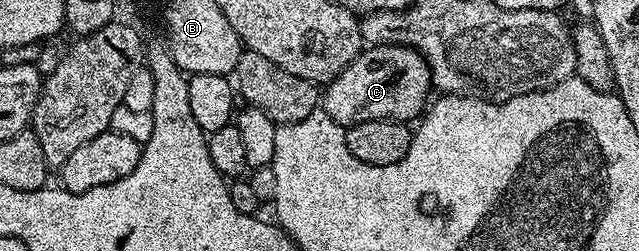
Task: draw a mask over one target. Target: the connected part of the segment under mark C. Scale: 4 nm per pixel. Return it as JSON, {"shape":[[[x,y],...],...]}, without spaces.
{"shape":[[[372,45],[360,51],[349,67],[322,90],[321,109],[344,127],[362,121],[411,123],[428,108],[430,93],[433,93],[431,72],[417,50],[408,45]]]}

